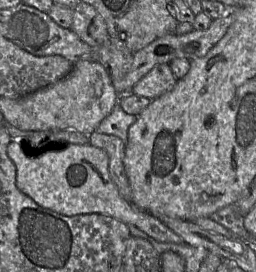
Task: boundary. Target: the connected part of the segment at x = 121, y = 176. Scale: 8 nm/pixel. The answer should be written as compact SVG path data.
M96 131L89 135L88 143L107 153L110 177L117 186L121 197L127 202L131 202L131 187L124 168L125 143L117 136Z

